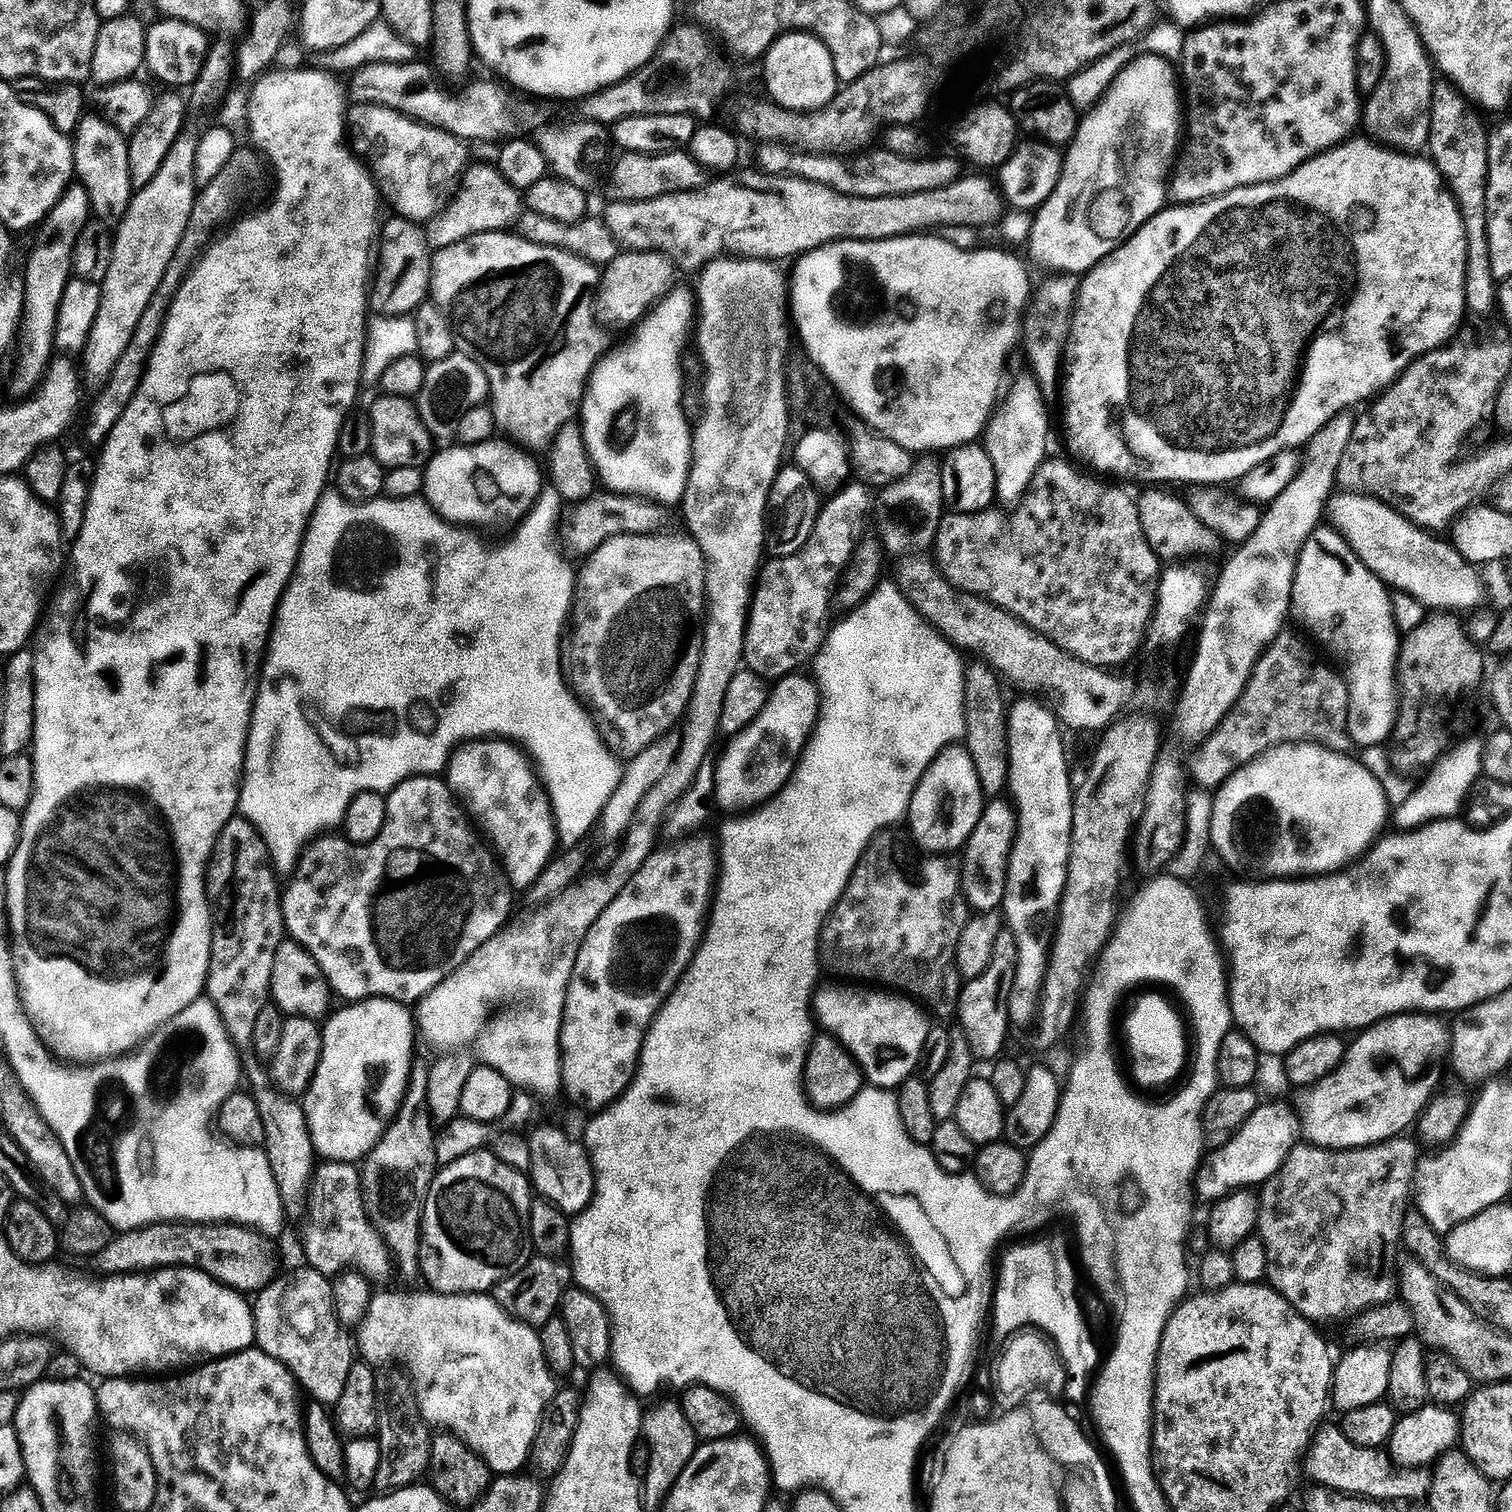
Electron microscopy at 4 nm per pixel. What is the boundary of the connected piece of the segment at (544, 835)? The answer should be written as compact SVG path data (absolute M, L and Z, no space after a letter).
M499 738L473 740L463 745L452 753L452 759L448 761L446 783L451 788L452 795L466 805L471 819L479 825L483 835L490 841L491 847L498 853L503 871L513 889L531 889L550 861L548 851L551 850L552 840L554 844L556 836L556 817L552 815L552 804L533 765L521 755L517 745Z

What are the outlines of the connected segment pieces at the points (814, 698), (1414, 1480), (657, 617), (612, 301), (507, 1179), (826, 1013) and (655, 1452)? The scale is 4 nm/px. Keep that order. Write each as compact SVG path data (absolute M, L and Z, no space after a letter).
M793 674L775 681L768 694L768 705L738 735L727 741L728 749L716 764L715 803L724 808L752 810L767 804L787 786L800 755L808 747L816 723L822 715L822 693L811 675Z
M1330 1424L1321 1427L1313 1436L1312 1445L1308 1449L1304 1459L1304 1472L1310 1476L1315 1485L1329 1488L1332 1491L1344 1493L1344 1495L1357 1495L1361 1498L1371 1499L1377 1502L1389 1502L1388 1500L1418 1500L1425 1499L1432 1486L1433 1473L1424 1466L1398 1466L1394 1471L1394 1461L1385 1449L1362 1447L1354 1444L1346 1438L1341 1427Z
M657 534L655 536L615 536L610 538L606 542L602 542L602 546L598 546L591 552L588 557L583 561L584 565L579 565L578 575L576 577L576 590L575 590L575 604L574 604L574 624L576 620L576 629L571 629L570 638L572 634L572 660L576 663L576 680L574 676L574 688L577 693L580 693L589 705L594 709L595 715L599 717L601 721L605 720L614 731L620 735L620 740L624 743L624 748L628 751L627 755L633 757L640 752L646 750L656 741L660 740L665 735L664 730L671 724L672 720L676 719L682 712L687 713L689 711L692 702L692 692L696 689L696 679L700 673L700 663L705 659L706 653L704 650L704 628L706 625L706 597L709 595L708 590L708 562L704 559L702 550L698 546L698 542L693 540L691 535L683 534L684 536L672 536L673 534Z
M624 250L603 269L598 304L612 320L635 326L672 291L676 280L673 257L663 252Z
M481 1150L458 1162L445 1164L432 1180L428 1197L422 1200L422 1243L419 1271L424 1271L427 1286L443 1296L488 1294L507 1276L527 1266L534 1255L530 1234L530 1206L534 1189L525 1173L514 1170L495 1151Z
M840 982L832 983L836 984L830 985L829 988L821 987L814 996L814 1016L819 1027L821 1024L824 1027L821 1029L825 1033L835 1036L844 1045L849 1055L860 1065L864 1079L871 1087L885 1090L899 1089L900 1085L920 1067L922 1045L926 1043L926 1034L930 1027L925 1009L917 1001L900 994L889 994L884 990L872 991L864 986L845 986Z
M679 1399L664 1400L652 1409L649 1407L644 1414L642 1436L645 1441L648 1439L648 1473L642 1476L642 1499L649 1509L656 1510L678 1482L682 1470L686 1470L690 1458L694 1458L698 1437Z

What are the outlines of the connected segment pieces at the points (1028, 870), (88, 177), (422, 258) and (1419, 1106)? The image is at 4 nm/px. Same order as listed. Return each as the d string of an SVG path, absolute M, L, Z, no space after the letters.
M1020 700L1016 705L1012 704L1010 711L1007 713L1008 724L1008 782L1007 791L1011 794L1010 800L1014 805L1016 814L1016 835L1012 842L1012 855L1008 858L1008 885L1004 887L1004 902L1002 905L1002 916L1006 921L1007 931L1016 936L1016 945L1020 947L1020 963L1019 971L1039 973L1047 963L1047 953L1044 954L1044 948L1040 945L1040 936L1036 933L1036 919L1044 916L1048 911L1055 909L1061 903L1064 886L1068 883L1068 856L1072 853L1072 801L1074 799L1074 780L1072 784L1072 776L1068 773L1068 756L1064 753L1064 740L1060 737L1062 733L1062 724L1058 719L1057 713L1052 712L1040 700Z
M85 115L75 130L72 145L75 175L88 189L90 208L93 213L116 212L115 214L123 214L134 195L130 178L128 140L125 133L121 132L111 119L101 116Z
M395 218L383 225L384 268L388 277L380 284L380 304L390 316L411 317L429 299L432 290L434 248L427 231L417 221Z
M1404 1012L1400 1016L1387 1016L1385 1020L1379 1020L1370 1028L1365 1028L1355 1037L1353 1044L1347 1045L1344 1061L1341 1062L1335 1072L1331 1072L1322 1082L1313 1084L1308 1096L1304 1100L1304 1112L1302 1108L1302 1132L1307 1143L1317 1144L1320 1148L1366 1148L1370 1144L1380 1144L1383 1140L1393 1140L1395 1136L1407 1133L1419 1121L1421 1113L1428 1107L1429 1101L1434 1095L1432 1089L1432 1076L1428 1071L1447 1054L1450 1049L1450 1028L1443 1024L1441 1017L1436 1014L1426 1012Z

